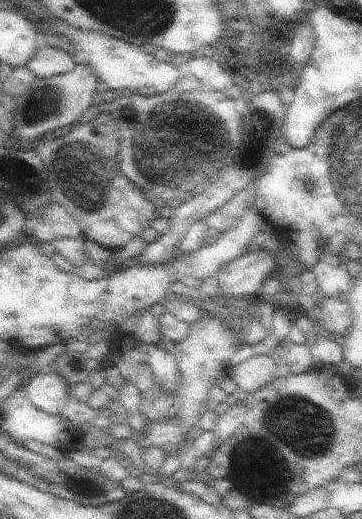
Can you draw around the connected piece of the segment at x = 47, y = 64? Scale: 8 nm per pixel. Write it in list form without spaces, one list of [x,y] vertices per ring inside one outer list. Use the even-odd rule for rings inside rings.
[[[41,42],[37,55],[34,56],[34,66],[37,77],[48,78],[73,71],[77,61],[66,51]]]

